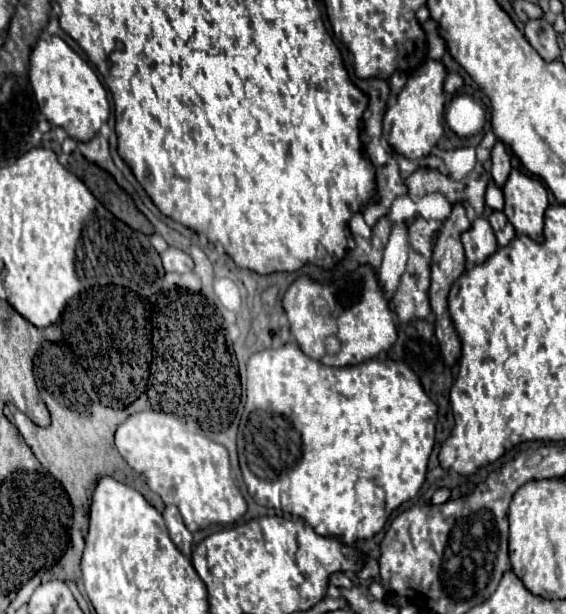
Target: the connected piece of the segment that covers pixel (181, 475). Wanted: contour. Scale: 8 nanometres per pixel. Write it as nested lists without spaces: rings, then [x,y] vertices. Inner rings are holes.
[[[161,411],[135,413],[117,427],[115,445],[127,465],[145,477],[147,487],[167,505],[175,505],[181,511],[189,531],[243,519],[247,501],[231,477],[227,449],[187,431],[177,417]]]

